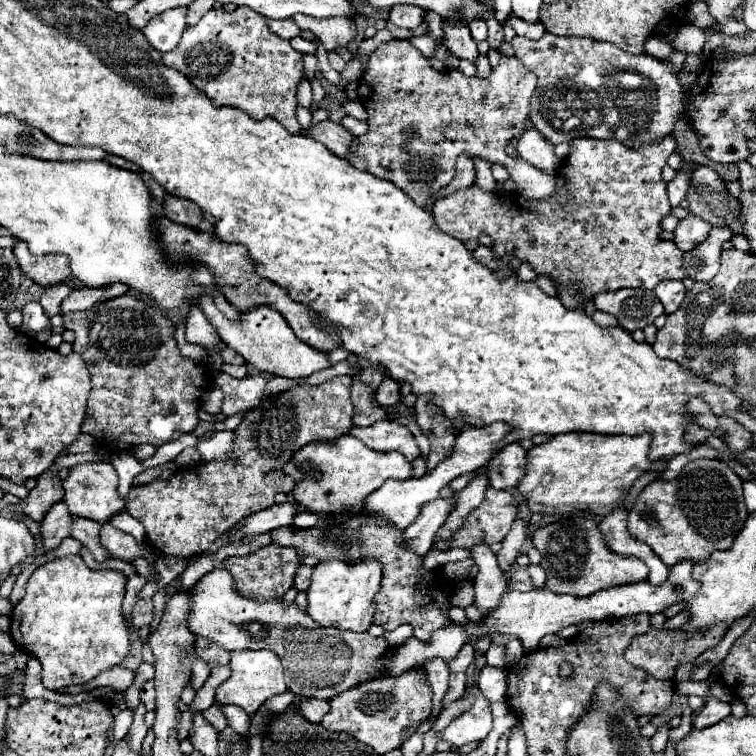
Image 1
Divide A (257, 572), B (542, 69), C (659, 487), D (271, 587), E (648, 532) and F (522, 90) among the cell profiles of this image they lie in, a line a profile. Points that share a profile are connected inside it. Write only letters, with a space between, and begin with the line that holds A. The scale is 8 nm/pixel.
A D
B
C E
F

